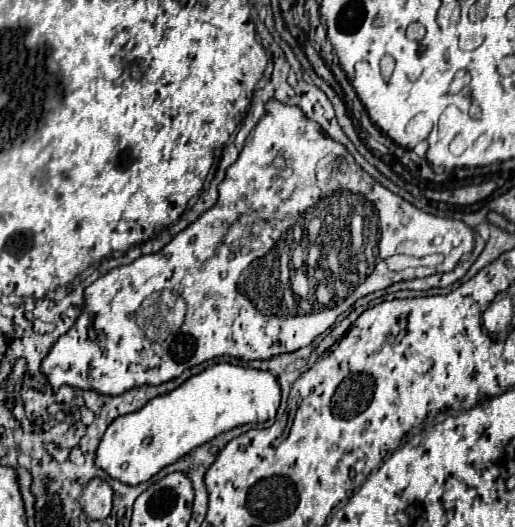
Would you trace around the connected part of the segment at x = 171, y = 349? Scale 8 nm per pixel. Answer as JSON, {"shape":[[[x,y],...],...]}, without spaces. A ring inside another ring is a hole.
{"shape":[[[272,99],[268,101],[266,111],[268,113],[254,127],[252,141],[244,145],[238,161],[228,167],[224,181],[218,185],[220,197],[212,209],[180,231],[162,251],[142,255],[130,265],[116,267],[86,287],[82,315],[74,327],[54,343],[42,361],[42,373],[54,389],[60,385],[72,385],[78,389],[92,387],[104,395],[120,395],[144,383],[160,385],[170,381],[186,367],[194,367],[206,359],[228,355],[252,361],[296,351],[310,345],[320,333],[332,327],[338,315],[350,309],[356,299],[404,279],[452,271],[456,263],[472,251],[474,231],[466,223],[424,213],[382,187],[356,165],[354,157],[342,143],[326,137],[318,123],[306,119],[298,107],[286,107]],[[280,157],[286,161],[286,167],[282,169],[274,167],[274,161]],[[358,193],[372,203],[366,203]],[[230,253],[234,253],[234,257],[226,263],[224,259]],[[394,253],[412,257],[442,253],[444,263],[436,267],[390,271],[384,259]],[[166,289],[178,293],[186,301],[186,317],[182,325],[174,323],[176,319],[174,313],[168,311],[168,299],[164,297],[158,301],[156,297],[158,291],[168,293]],[[88,321],[92,323],[90,331]]]}

